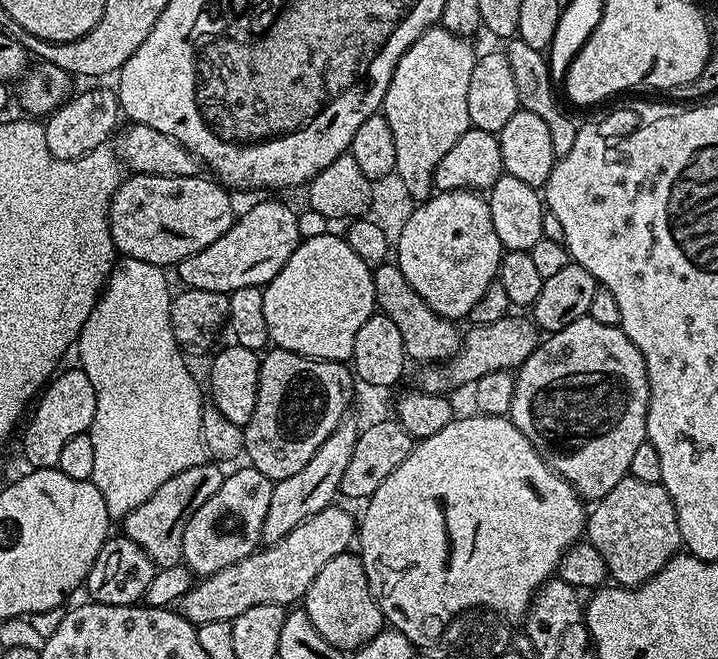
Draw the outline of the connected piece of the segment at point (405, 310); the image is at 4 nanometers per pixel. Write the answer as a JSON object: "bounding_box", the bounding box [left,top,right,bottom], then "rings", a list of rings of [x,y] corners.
{"bounding_box":[374,262,462,366],"rings":[[[385,262],[374,269],[374,294],[376,295],[376,307],[394,326],[398,326],[398,331],[402,334],[404,343],[404,355],[409,361],[417,360],[417,365],[427,366],[429,364],[439,364],[446,361],[459,350],[462,343],[462,332],[453,321],[444,319],[426,302],[422,302],[422,294],[406,282],[406,274],[395,262]]]}

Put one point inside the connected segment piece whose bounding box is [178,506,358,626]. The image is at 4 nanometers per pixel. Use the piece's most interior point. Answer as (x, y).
(280, 573)

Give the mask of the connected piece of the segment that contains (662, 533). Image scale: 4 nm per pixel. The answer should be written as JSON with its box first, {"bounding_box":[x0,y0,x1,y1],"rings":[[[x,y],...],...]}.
{"bounding_box":[586,475,682,588],"rings":[[[630,475],[618,482],[610,494],[591,505],[586,516],[586,540],[598,550],[598,554],[602,554],[609,577],[622,588],[645,584],[682,548],[678,514],[664,485],[638,482],[638,478]]]}

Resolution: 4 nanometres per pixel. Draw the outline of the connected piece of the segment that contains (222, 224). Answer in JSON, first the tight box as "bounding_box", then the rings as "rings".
{"bounding_box":[108,174,234,266],"rings":[[[132,174],[121,179],[108,211],[117,253],[161,266],[179,264],[186,257],[206,250],[210,242],[218,242],[230,230],[234,211],[228,196],[231,196],[229,189],[204,174],[190,178]]]}

